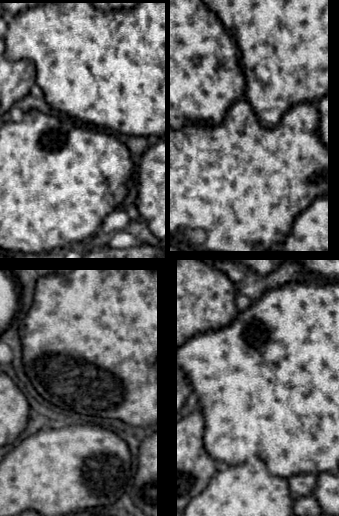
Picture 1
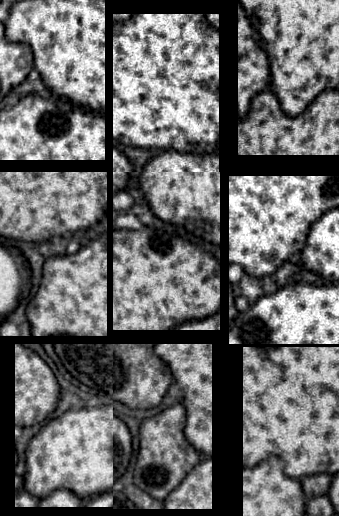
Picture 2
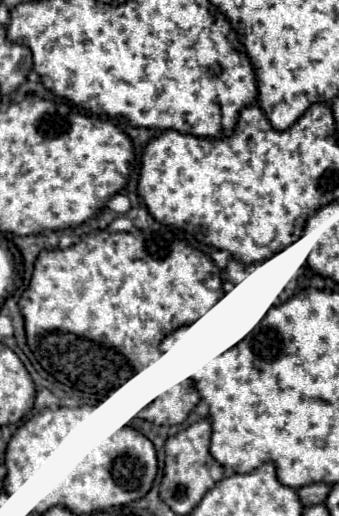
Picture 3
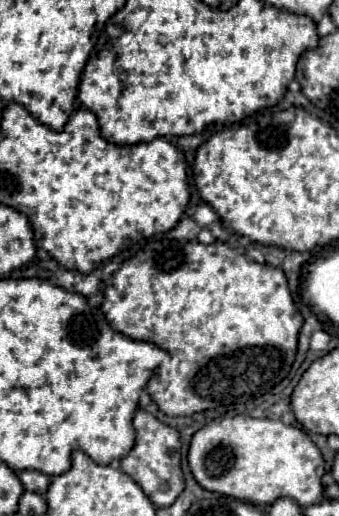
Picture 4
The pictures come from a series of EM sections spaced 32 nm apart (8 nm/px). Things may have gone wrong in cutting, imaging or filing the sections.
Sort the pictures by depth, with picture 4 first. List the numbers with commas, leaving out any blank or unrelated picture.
4, 3, 2, 1

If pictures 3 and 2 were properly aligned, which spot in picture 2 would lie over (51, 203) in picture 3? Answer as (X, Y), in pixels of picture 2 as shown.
(58, 209)

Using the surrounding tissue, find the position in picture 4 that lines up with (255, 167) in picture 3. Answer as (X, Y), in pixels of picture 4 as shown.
(81, 169)

